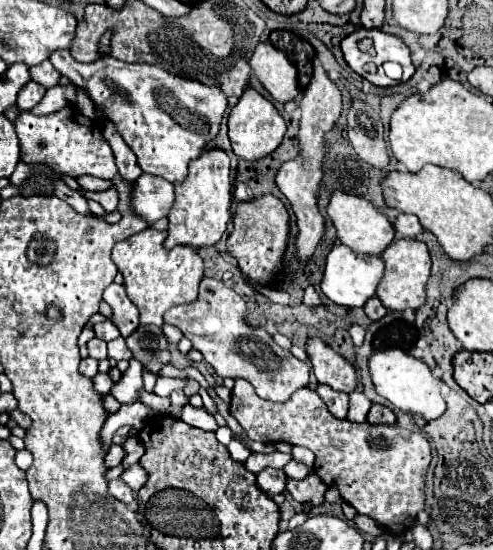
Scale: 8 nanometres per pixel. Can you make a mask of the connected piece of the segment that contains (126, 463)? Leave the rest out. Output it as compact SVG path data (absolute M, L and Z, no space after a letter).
M129 437L129 439L123 443L123 451L125 451L125 457L123 457L121 465L123 465L125 469L129 469L131 465L135 465L135 463L141 459L141 455L145 453L145 449L143 449L143 445L141 445L141 441L139 441L137 437Z

